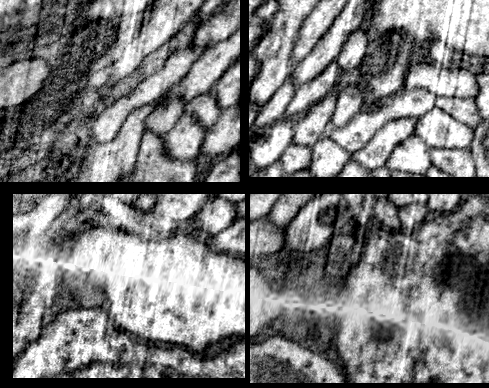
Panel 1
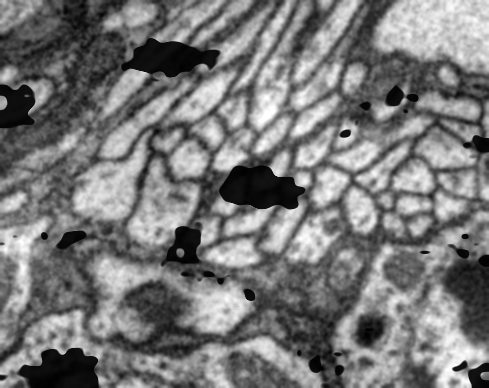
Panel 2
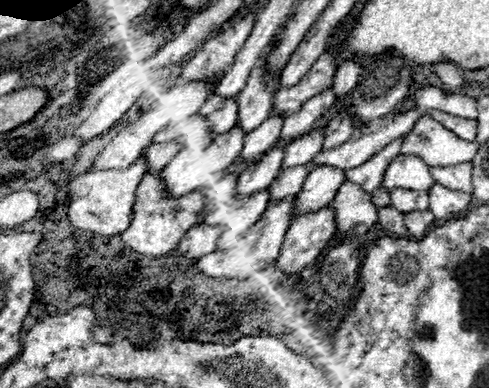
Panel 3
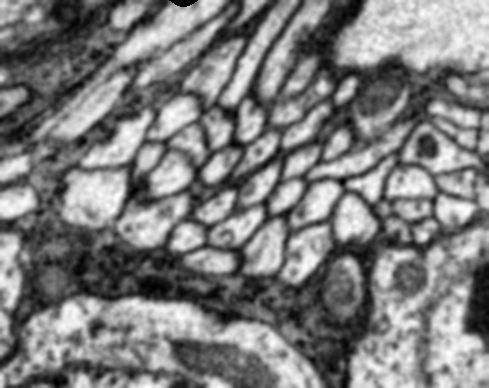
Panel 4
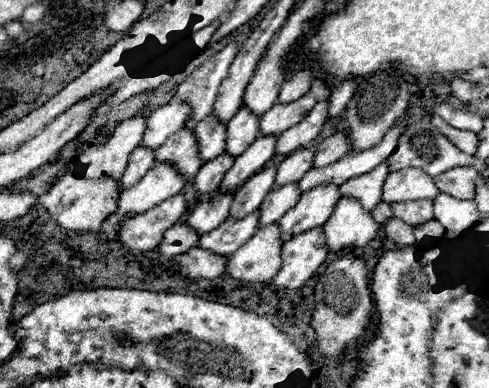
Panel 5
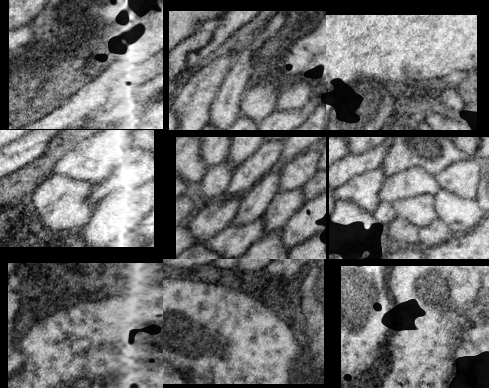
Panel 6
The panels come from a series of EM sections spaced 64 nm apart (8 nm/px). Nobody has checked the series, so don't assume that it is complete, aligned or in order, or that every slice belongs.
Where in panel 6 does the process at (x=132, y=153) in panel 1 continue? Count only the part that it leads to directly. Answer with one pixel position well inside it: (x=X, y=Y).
(x=62, y=204)

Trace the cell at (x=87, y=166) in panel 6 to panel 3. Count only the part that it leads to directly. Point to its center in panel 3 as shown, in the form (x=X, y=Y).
(x=134, y=140)

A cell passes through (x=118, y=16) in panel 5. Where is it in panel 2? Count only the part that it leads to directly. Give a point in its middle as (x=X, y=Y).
(x=139, y=14)

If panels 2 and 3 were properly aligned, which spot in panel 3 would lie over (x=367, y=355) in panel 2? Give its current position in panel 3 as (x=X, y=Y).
(x=363, y=348)

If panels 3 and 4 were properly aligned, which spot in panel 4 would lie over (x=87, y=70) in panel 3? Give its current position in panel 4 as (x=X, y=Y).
(x=83, y=63)

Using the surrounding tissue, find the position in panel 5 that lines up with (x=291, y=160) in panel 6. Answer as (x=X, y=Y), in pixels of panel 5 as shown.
(x=279, y=163)

